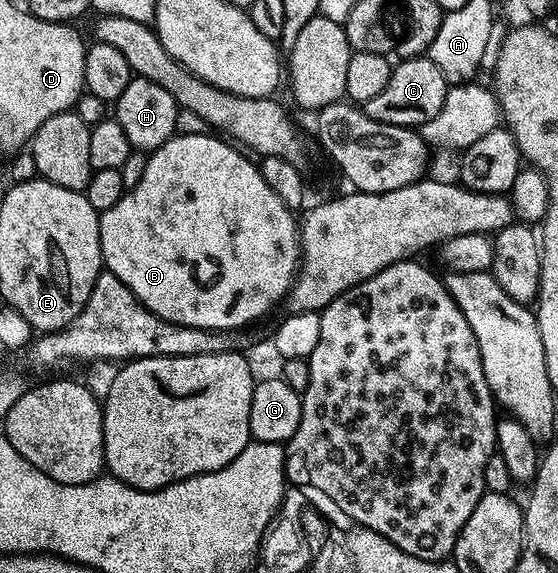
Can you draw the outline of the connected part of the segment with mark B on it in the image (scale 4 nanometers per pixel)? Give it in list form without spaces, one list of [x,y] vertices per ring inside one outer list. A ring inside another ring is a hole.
[[[175,134],[168,142],[159,148],[153,149],[146,157],[144,178],[136,182],[136,186],[123,192],[120,202],[108,210],[104,210],[98,217],[100,230],[100,246],[102,247],[102,263],[105,271],[111,272],[132,294],[138,299],[139,304],[145,306],[149,312],[156,314],[160,319],[173,324],[183,324],[189,328],[209,328],[211,330],[242,330],[244,322],[249,320],[252,325],[260,321],[265,312],[270,312],[274,304],[287,299],[288,293],[296,279],[300,267],[300,228],[296,223],[296,216],[286,204],[280,200],[264,182],[261,167],[249,160],[251,157],[245,151],[237,152],[229,148],[222,140],[214,136],[182,136]]]

